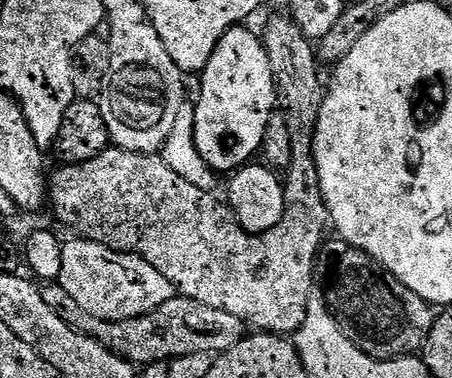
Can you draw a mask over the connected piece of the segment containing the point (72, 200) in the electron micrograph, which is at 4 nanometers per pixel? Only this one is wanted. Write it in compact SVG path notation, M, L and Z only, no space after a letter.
M291 16L270 19L268 27L262 30L262 37L264 39L264 47L266 48L266 56L270 56L270 72L274 72L278 113L282 116L282 120L286 120L286 128L290 132L290 164L292 165L286 171L286 177L283 179L284 189L291 195L291 198L285 204L285 211L282 212L281 220L278 224L270 228L269 231L264 231L261 234L248 234L240 226L234 210L227 201L222 200L222 202L219 202L215 198L217 195L213 191L202 191L201 188L194 187L189 181L182 180L170 168L170 165L164 162L163 157L159 153L139 154L138 152L130 152L129 150L109 148L101 152L98 156L94 156L94 160L86 160L83 164L74 164L73 166L67 164L57 165L57 170L53 174L51 171L50 177L47 179L47 197L50 199L50 208L52 204L52 210L56 213L57 220L62 225L69 226L73 230L71 232L73 235L88 238L91 242L97 242L111 250L120 250L124 254L136 254L142 260L146 260L146 264L158 268L158 272L162 272L162 276L166 276L166 280L170 280L173 291L179 292L183 297L189 298L190 300L198 300L198 304L210 304L210 308L219 308L222 312L230 312L230 316L238 316L238 320L242 320L245 327L251 328L253 331L275 334L277 336L292 336L295 335L298 328L302 328L302 324L308 315L308 307L313 301L312 273L316 270L316 262L318 266L318 255L321 253L322 247L326 242L324 233L330 230L328 205L322 196L322 184L318 180L318 164L314 160L314 134L318 128L318 116L322 112L322 104L324 103L326 93L326 82L325 79L324 82L320 79L320 69L322 69L322 66L318 61L318 50L314 45L313 39L304 35L300 25Z

